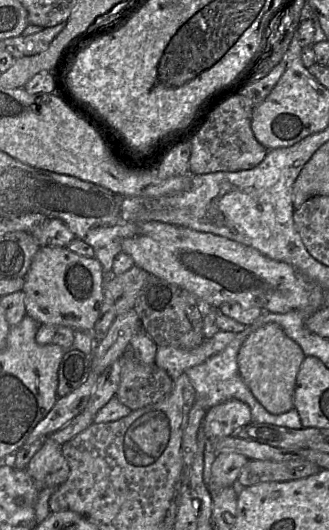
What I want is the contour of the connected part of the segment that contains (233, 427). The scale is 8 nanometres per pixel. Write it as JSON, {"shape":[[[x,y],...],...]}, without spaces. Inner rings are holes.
{"shape":[[[231,399],[214,405],[205,413],[201,431],[209,442],[234,435],[239,429],[252,422],[247,404]]]}

